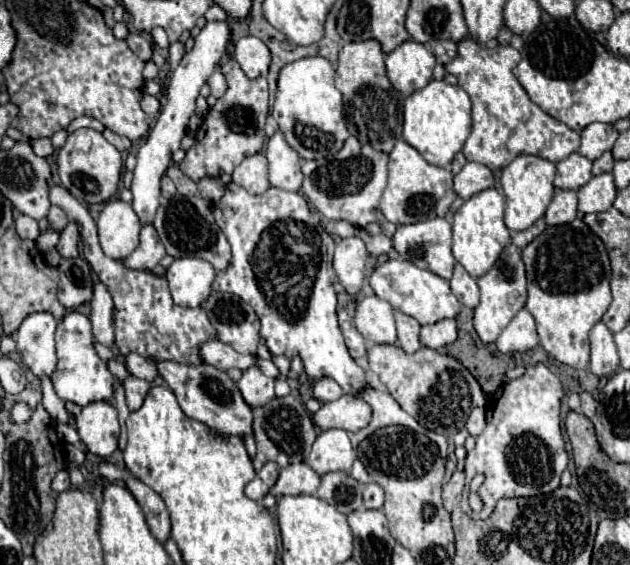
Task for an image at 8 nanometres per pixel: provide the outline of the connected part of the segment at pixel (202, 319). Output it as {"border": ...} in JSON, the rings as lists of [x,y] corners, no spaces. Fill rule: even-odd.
{"border":[[[50,185],[50,201],[58,207],[62,207],[68,215],[70,221],[78,223],[78,231],[82,237],[82,249],[84,249],[84,257],[88,259],[90,267],[94,269],[94,273],[100,277],[100,281],[108,287],[108,293],[114,299],[114,339],[116,339],[116,347],[120,349],[122,355],[128,353],[138,353],[142,357],[154,357],[158,361],[176,361],[176,363],[202,363],[202,357],[198,355],[198,347],[202,343],[206,343],[206,339],[216,339],[216,331],[212,327],[212,323],[208,321],[208,315],[202,307],[196,309],[186,309],[186,307],[174,307],[174,301],[170,297],[170,289],[164,277],[154,275],[152,271],[136,271],[136,269],[128,269],[124,267],[122,261],[110,259],[104,255],[100,243],[98,243],[98,233],[96,233],[96,223],[90,217],[88,209],[78,203],[78,199],[74,199],[64,187],[56,187]]]}

